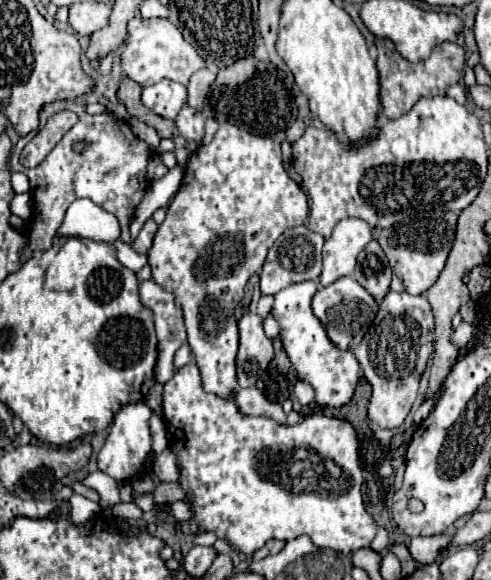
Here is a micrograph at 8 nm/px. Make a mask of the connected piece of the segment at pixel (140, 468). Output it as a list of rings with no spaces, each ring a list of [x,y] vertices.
[[[129,403],[119,409],[115,415],[107,441],[101,447],[97,455],[97,467],[99,471],[107,473],[115,481],[133,481],[145,471],[145,463],[151,461],[151,429],[149,429],[149,417],[151,409],[145,403]]]

